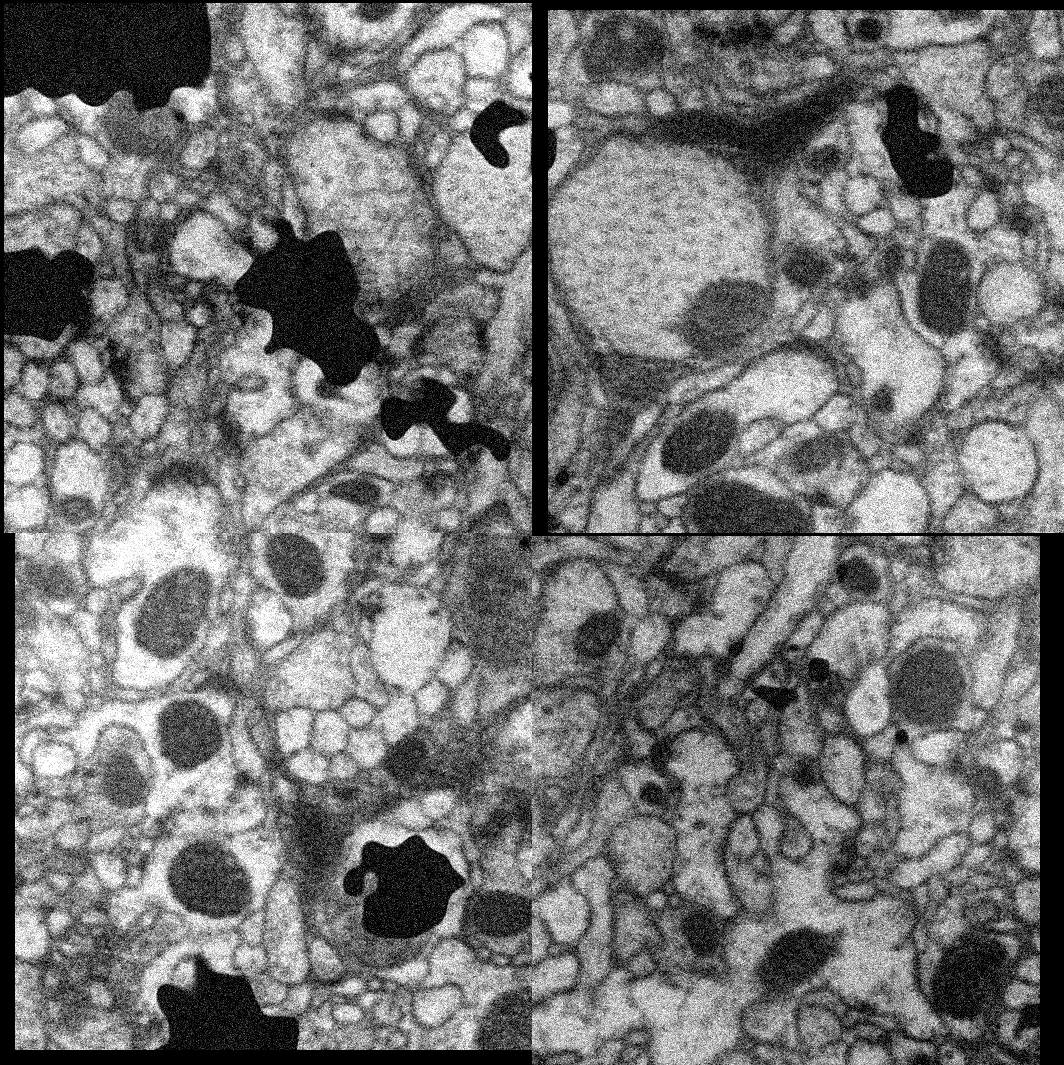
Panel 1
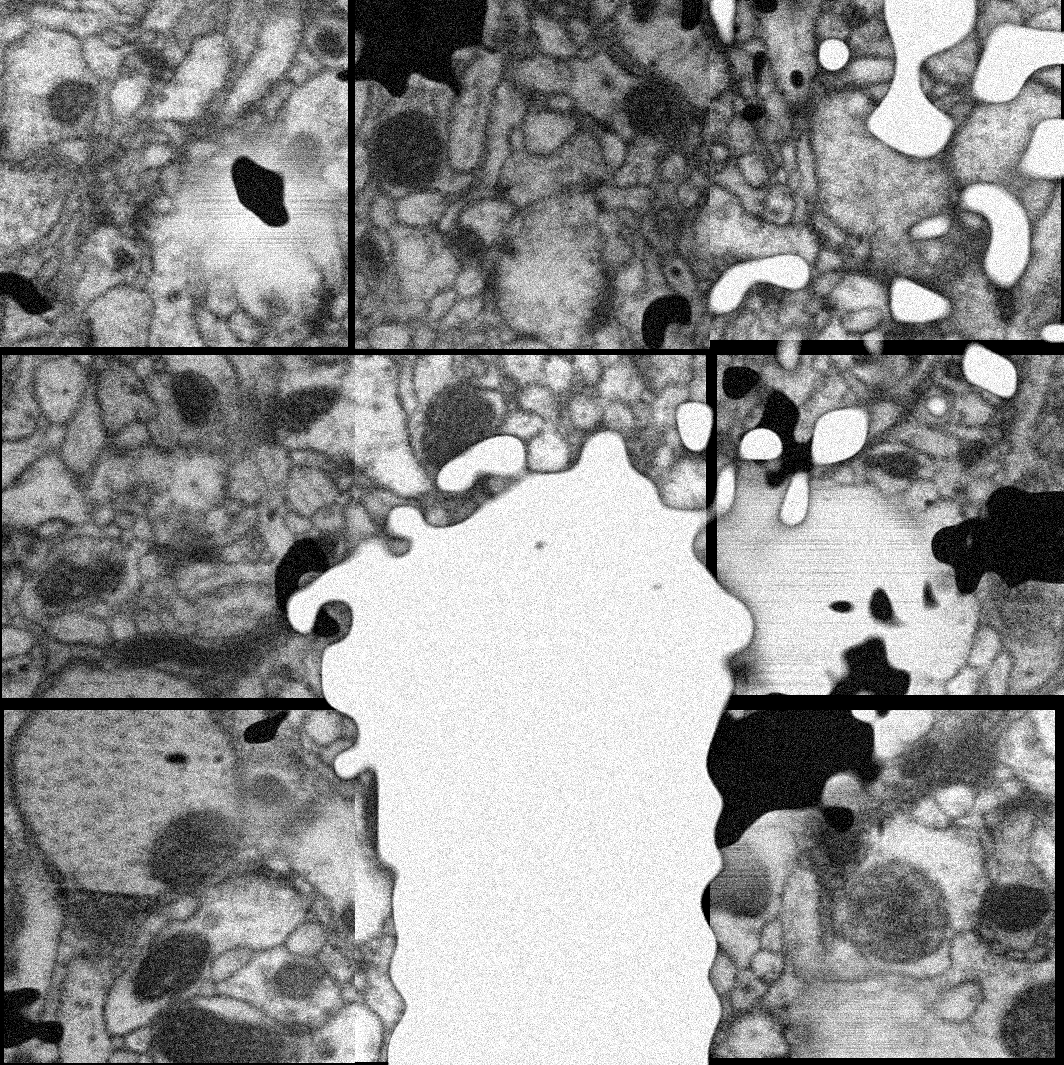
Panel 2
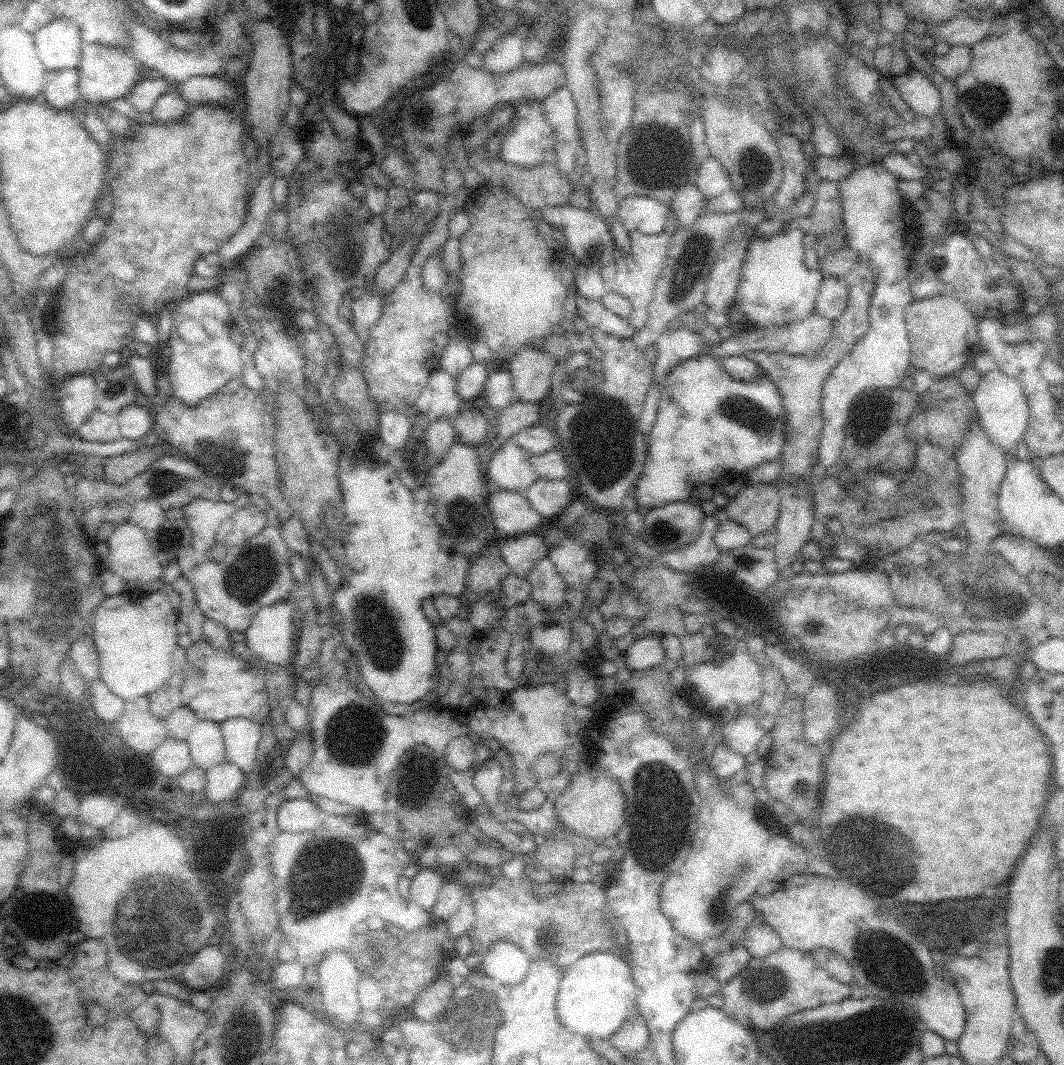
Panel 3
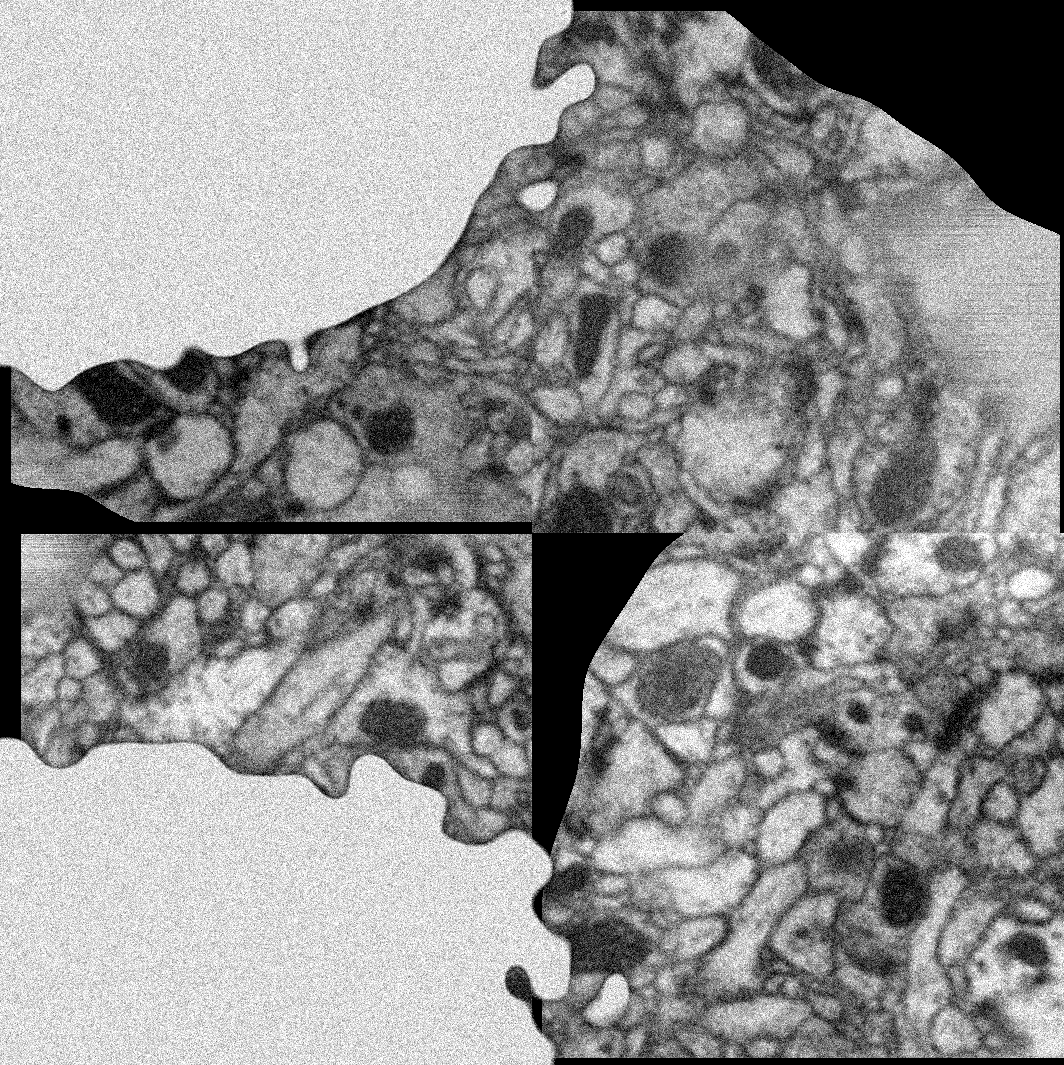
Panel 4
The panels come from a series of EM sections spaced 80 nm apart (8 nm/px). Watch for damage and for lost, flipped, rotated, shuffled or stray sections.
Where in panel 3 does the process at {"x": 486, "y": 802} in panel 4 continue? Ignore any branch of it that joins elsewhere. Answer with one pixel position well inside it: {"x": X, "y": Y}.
{"x": 119, "y": 469}

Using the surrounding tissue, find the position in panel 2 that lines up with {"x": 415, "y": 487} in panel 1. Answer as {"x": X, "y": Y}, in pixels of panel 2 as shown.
{"x": 949, "y": 456}

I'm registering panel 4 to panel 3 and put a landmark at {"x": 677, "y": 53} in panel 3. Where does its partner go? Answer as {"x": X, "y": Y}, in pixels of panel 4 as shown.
{"x": 705, "y": 156}

